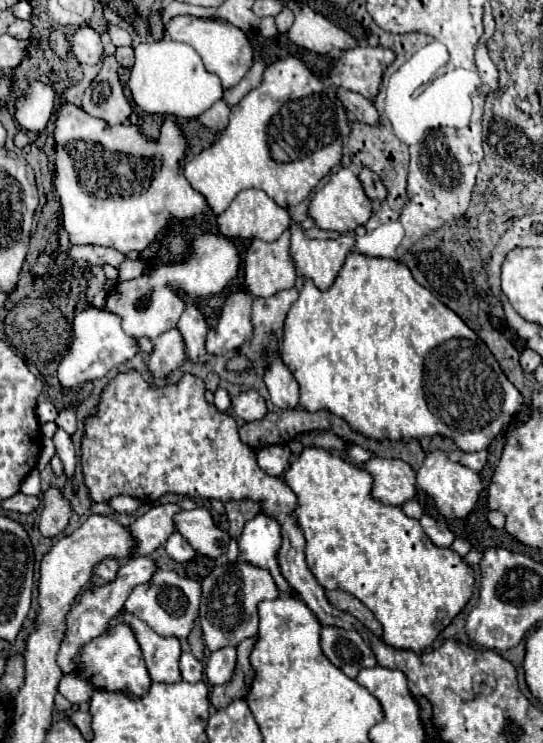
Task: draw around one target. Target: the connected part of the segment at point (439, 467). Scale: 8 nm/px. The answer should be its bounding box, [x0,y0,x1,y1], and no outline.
[416,450,482,518]

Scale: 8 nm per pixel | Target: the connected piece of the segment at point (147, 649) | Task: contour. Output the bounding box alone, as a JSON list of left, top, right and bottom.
[112,612,182,684]

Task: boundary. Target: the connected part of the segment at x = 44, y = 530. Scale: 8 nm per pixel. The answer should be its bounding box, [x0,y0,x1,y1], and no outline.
[40,488,72,538]

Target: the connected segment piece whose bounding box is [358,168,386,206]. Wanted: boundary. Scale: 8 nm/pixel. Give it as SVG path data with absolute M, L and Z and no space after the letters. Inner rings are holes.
M364 168L364 170L358 174L358 180L360 180L360 184L362 184L366 196L374 202L374 206L378 206L378 204L386 198L386 188L384 188L384 184L382 184L380 178L378 178L374 172L370 172L368 168Z

